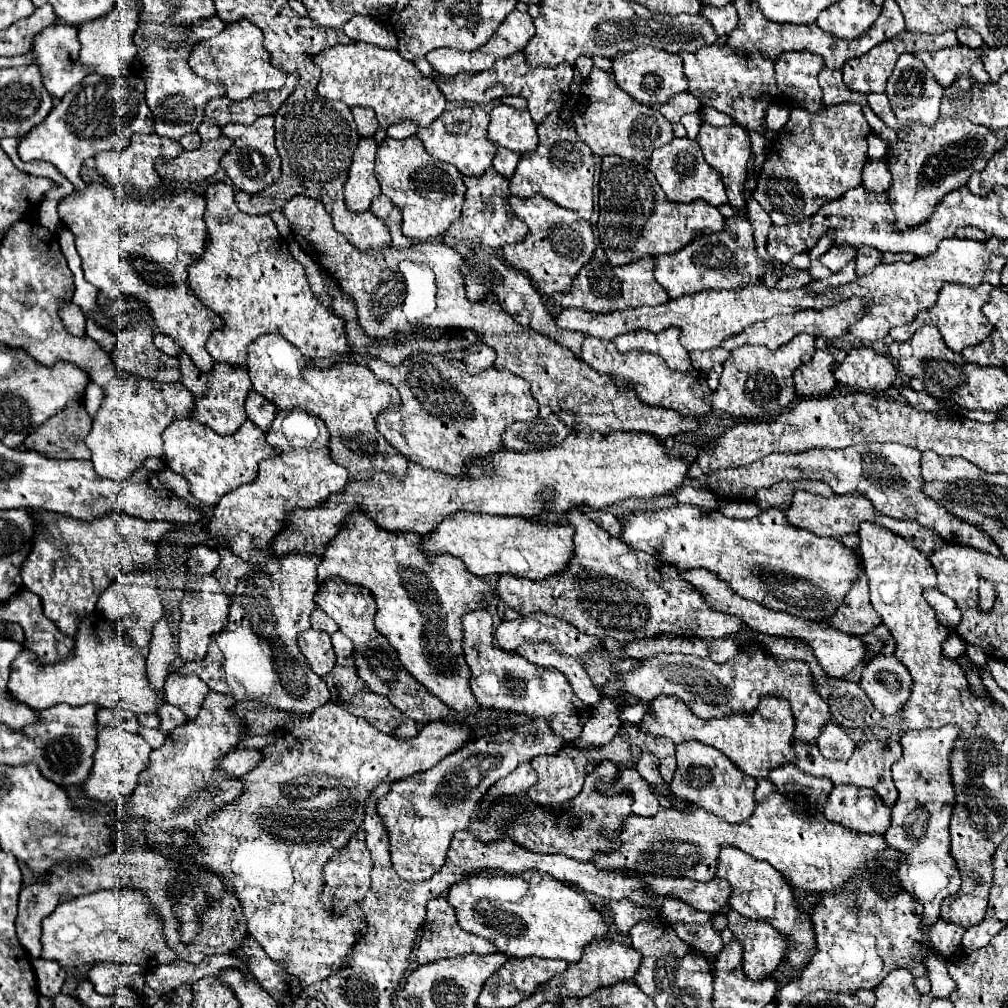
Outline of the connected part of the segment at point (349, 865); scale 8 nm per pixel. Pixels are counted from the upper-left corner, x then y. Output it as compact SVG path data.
M362 829L358 833L354 833L354 837L348 841L348 845L344 849L340 849L340 853L336 853L336 857L330 857L330 861L326 861L326 865L324 865L324 889L320 893L320 901L326 903L326 907L332 915L344 913L344 909L348 909L348 905L358 903L370 889L372 859L366 849L364 837L366 835Z

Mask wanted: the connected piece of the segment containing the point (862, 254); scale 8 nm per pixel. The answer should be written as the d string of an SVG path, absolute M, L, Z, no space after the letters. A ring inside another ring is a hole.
M860 247L858 249L858 263L856 263L856 277L862 277L864 273L870 273L876 265L882 263L882 253L872 247Z

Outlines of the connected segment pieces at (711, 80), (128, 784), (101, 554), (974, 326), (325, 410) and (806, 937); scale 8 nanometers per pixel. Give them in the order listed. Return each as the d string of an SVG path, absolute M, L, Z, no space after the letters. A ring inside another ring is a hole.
M710 45L710 47L698 49L696 53L684 51L680 53L680 57L684 61L684 73L688 77L690 93L704 107L714 107L722 113L728 113L730 117L734 117L738 125L762 133L764 113L770 101L778 93L774 65L768 57L760 53L734 55L730 49L720 47L720 45Z
M104 727L98 731L98 749L94 753L94 767L90 779L82 785L84 793L92 799L100 801L116 801L124 799L136 789L138 775L148 767L148 755L150 755L150 745L136 733L128 733L120 727Z
M34 511L34 517L38 521L38 531L32 553L22 565L22 581L26 589L40 595L44 615L68 637L76 635L82 621L80 615L96 609L98 597L114 579L128 573L160 577L158 551L162 549L162 541L170 531L180 531L180 525L170 521L144 523L126 513L114 513L94 521L78 521L48 511Z
M946 283L940 289L934 307L920 313L916 317L916 321L922 323L922 325L934 325L942 333L944 343L954 353L960 353L964 347L980 343L984 337L988 337L994 331L992 323L982 313L982 307L988 303L988 297L990 297L992 289L994 287L988 285L988 283L980 283L976 289L966 289L966 287L960 287L960 285L954 285L954 283Z
M262 335L248 347L248 375L252 387L278 409L294 409L298 405L320 417L330 429L332 459L348 473L382 471L404 481L408 461L376 429L376 417L382 409L400 405L400 393L392 383L376 379L368 365L340 363L332 369L316 369L282 335Z
M724 847L720 851L718 873L720 879L726 879L732 885L732 895L728 905L744 917L752 917L758 921L770 923L788 939L786 961L790 967L802 967L812 961L812 953L816 953L816 935L812 929L812 917L798 909L798 901L792 885L778 873L770 863L754 859L736 847Z

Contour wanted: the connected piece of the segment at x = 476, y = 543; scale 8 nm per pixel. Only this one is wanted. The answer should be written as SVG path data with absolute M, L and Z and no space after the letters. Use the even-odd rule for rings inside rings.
M456 511L450 513L436 529L436 533L430 533L428 539L422 539L420 549L426 555L428 561L450 553L458 559L464 561L464 565L478 577L482 575L502 575L502 573L510 573L510 575L520 575L526 579L542 579L548 577L552 573L560 573L570 555L572 555L572 533L574 529L568 525L534 525L522 517L498 517L498 515L482 515L482 513L464 513L464 511Z

